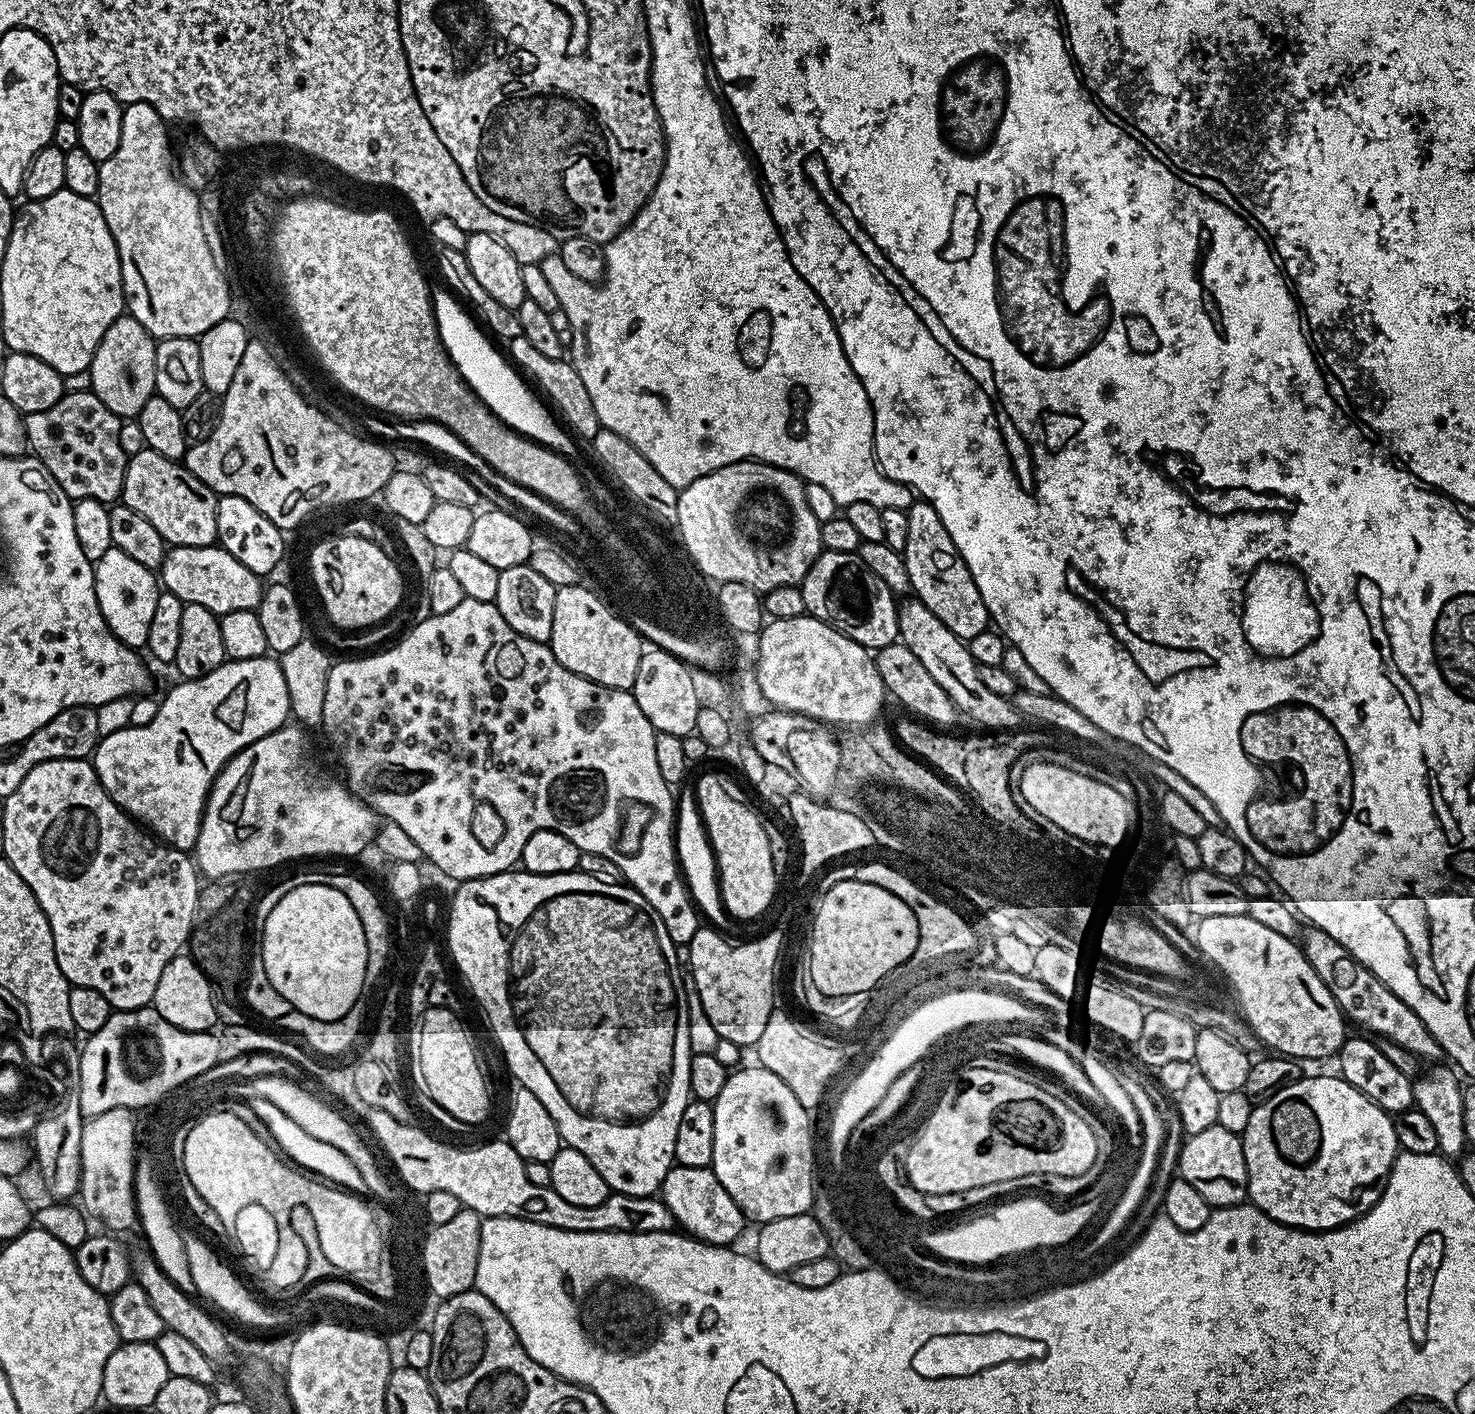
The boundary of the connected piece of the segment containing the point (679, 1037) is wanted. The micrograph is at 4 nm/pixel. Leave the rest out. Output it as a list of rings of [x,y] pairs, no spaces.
[[[523,870],[499,872],[483,876],[480,880],[466,880],[452,896],[452,909],[448,912],[448,948],[458,971],[464,975],[470,991],[488,1015],[492,1036],[512,1071],[519,1087],[530,1090],[560,1131],[561,1141],[567,1147],[578,1150],[606,1178],[612,1192],[627,1196],[656,1196],[666,1174],[674,1167],[676,1155],[674,1142],[678,1139],[678,1122],[682,1122],[682,1110],[686,1110],[692,1096],[690,1090],[690,1022],[684,989],[685,969],[678,946],[666,934],[666,926],[656,911],[638,894],[636,889],[624,882],[609,882],[587,876],[579,870],[566,874],[534,874]]]

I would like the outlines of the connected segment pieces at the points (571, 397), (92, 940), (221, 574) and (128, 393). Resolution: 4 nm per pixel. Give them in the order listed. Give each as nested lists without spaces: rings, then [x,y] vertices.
[[[521,335],[514,337],[513,340],[507,341],[506,352],[510,357],[511,363],[515,365],[521,373],[527,374],[528,376],[529,374],[532,375],[533,378],[540,383],[541,389],[539,388],[539,391],[543,393],[548,400],[549,398],[552,399],[552,402],[550,401],[551,407],[558,413],[559,419],[563,421],[577,437],[580,435],[581,438],[584,439],[584,442],[590,442],[601,432],[602,425],[598,414],[594,410],[594,402],[590,402],[590,394],[586,390],[582,378],[578,378],[578,370],[571,362],[567,359],[555,360],[554,358],[545,358],[534,345],[530,342],[526,342],[526,338]]]
[[[51,760],[34,766],[34,770],[30,770],[30,774],[22,778],[22,786],[18,786],[14,794],[3,797],[2,804],[4,804],[3,859],[7,860],[8,865],[20,875],[22,882],[30,886],[34,898],[38,898],[38,906],[42,906],[50,922],[50,930],[54,934],[54,950],[58,966],[69,985],[98,990],[98,994],[102,994],[102,998],[106,998],[106,1002],[110,1002],[113,1009],[121,1012],[149,1007],[154,998],[154,990],[158,990],[158,978],[162,978],[162,970],[166,970],[166,966],[175,956],[181,955],[198,920],[196,907],[200,904],[202,876],[196,867],[195,859],[187,852],[168,847],[155,835],[145,831],[127,812],[123,812],[112,801],[110,794],[106,794],[95,768],[88,760]]]
[[[178,544],[169,547],[160,563],[158,580],[185,604],[206,606],[206,610],[219,617],[234,610],[255,610],[265,590],[261,577],[255,576],[249,568],[242,566],[242,562],[238,562],[238,558],[234,558],[234,554],[219,546],[199,548]]]
[[[122,314],[102,334],[98,350],[92,359],[90,390],[116,416],[121,418],[139,417],[142,406],[156,391],[154,382],[154,354],[157,341],[140,325],[133,316]]]

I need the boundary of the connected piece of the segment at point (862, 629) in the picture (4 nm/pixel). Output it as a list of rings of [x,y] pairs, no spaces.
[[[821,551],[820,557],[810,566],[806,578],[800,581],[800,593],[804,603],[805,613],[829,624],[846,638],[858,642],[863,648],[875,650],[882,646],[890,646],[900,639],[898,630],[898,600],[893,592],[882,582],[882,578],[874,575],[870,569],[860,561],[856,552]]]

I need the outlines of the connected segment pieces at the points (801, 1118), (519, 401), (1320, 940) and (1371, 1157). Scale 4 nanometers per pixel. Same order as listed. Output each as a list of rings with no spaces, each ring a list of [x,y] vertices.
[[[759,1066],[743,1068],[729,1075],[722,1094],[712,1104],[712,1172],[749,1221],[763,1222],[808,1212],[813,1202],[813,1117],[778,1074],[770,1074],[770,1070]]]
[[[433,289],[430,295],[443,348],[447,350],[448,357],[459,370],[460,376],[474,389],[476,396],[505,425],[520,435],[527,436],[528,439],[563,456],[575,457],[576,446],[572,442],[573,437],[561,426],[551,409],[542,404],[543,399],[526,386],[522,380],[523,375],[502,352],[500,354],[489,335],[482,328],[478,328],[463,306],[448,291]]]
[[[1309,927],[1303,933],[1302,947],[1310,966],[1314,966],[1314,974],[1318,974],[1322,982],[1326,982],[1326,990],[1330,990],[1340,1011],[1351,1023],[1353,1020],[1354,1023],[1365,1028],[1365,1030],[1362,1029],[1365,1033],[1373,1032],[1373,1034],[1368,1034],[1373,1037],[1378,1036],[1376,1038],[1381,1041],[1402,1046],[1403,1050],[1408,1050],[1410,1054],[1418,1056],[1421,1061],[1436,1062],[1439,1061],[1436,1059],[1444,1056],[1442,1046],[1432,1037],[1430,1030],[1426,1030],[1422,1018],[1418,1018],[1418,1014],[1414,1014],[1414,1010],[1410,1010],[1410,1006],[1406,1006],[1406,1002],[1402,1002],[1398,994],[1391,992],[1369,968],[1355,960],[1350,950],[1342,946],[1342,942],[1330,938],[1326,930]]]
[[[1341,1075],[1332,1077],[1304,1076],[1298,1082],[1261,1099],[1253,1107],[1250,1123],[1242,1133],[1242,1139],[1246,1154],[1246,1170],[1248,1171],[1248,1200],[1256,1207],[1261,1208],[1271,1220],[1285,1224],[1288,1228],[1302,1228],[1305,1232],[1329,1232],[1332,1228],[1340,1228],[1343,1224],[1357,1220],[1359,1216],[1364,1216],[1371,1210],[1378,1202],[1382,1190],[1388,1185],[1388,1176],[1392,1172],[1396,1153],[1400,1148],[1393,1117],[1389,1113],[1383,1112],[1370,1098],[1366,1098],[1366,1094],[1354,1090],[1354,1086],[1350,1086],[1350,1082],[1346,1082]]]

